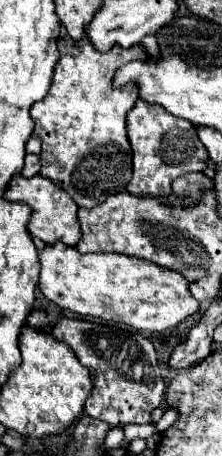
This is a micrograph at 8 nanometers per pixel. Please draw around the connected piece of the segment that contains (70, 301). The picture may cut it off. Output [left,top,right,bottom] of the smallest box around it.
[39,242,199,332]

